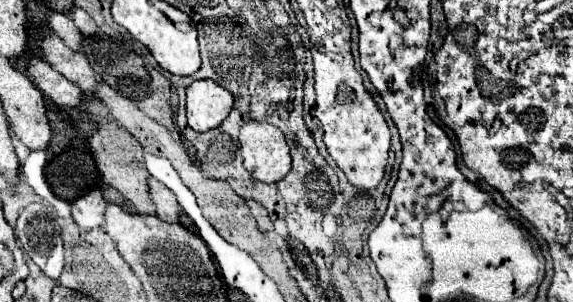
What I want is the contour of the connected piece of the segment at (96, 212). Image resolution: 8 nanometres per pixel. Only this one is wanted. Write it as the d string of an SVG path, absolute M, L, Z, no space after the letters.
M91 190L73 202L73 218L79 228L101 228L105 224L105 208L107 202L103 200L99 190Z

